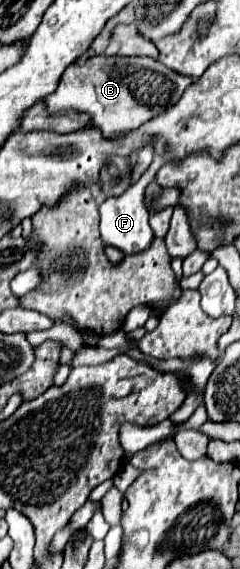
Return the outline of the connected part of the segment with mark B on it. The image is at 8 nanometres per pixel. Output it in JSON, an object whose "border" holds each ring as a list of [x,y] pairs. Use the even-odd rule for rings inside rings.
{"border":[[[97,55],[87,59],[83,65],[73,63],[61,75],[57,91],[45,99],[47,109],[51,113],[75,109],[91,115],[91,123],[95,129],[103,133],[107,139],[115,139],[123,133],[139,129],[151,117],[163,113],[163,99],[169,99],[169,105],[177,103],[185,91],[193,83],[191,77],[183,77],[165,69],[155,59],[149,57],[105,57]]]}

